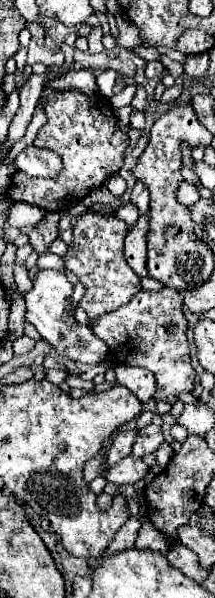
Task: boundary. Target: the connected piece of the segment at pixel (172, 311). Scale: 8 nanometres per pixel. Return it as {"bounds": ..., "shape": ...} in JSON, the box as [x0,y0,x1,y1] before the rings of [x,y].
{"bounds":[92,289,196,403],"shape":[[[174,289],[140,291],[132,301],[112,313],[104,313],[92,323],[96,337],[108,343],[110,355],[118,363],[144,367],[156,377],[154,399],[174,403],[178,393],[192,391],[196,371],[190,365],[188,341],[186,341],[186,317],[182,311],[182,299]]]}

